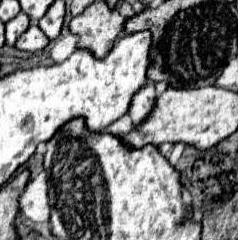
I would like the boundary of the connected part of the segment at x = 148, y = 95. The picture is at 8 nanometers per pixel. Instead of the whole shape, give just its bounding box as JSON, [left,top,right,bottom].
[130,81,156,127]

